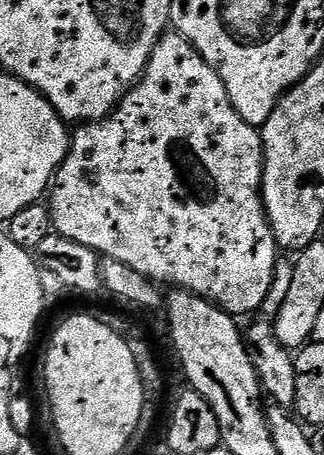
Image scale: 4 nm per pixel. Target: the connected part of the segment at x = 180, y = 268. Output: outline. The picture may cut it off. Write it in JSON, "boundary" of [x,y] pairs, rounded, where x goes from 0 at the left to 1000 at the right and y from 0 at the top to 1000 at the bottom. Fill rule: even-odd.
{"boundary":[[[512,70],[478,97],[432,180],[361,226],[349,248],[306,268],[241,275],[222,288],[213,341],[176,374],[170,407],[148,429],[145,451],[167,508],[191,514],[207,527],[231,527],[231,536],[256,536],[306,563],[367,571],[392,580],[392,589],[417,589],[417,598],[472,613],[488,624],[525,620],[525,631],[608,646],[657,670],[679,673],[694,688],[741,695],[799,679],[827,659],[830,644],[843,637],[843,609],[855,602],[861,543],[830,479],[818,470],[818,451],[806,446],[806,389],[815,367],[818,319],[806,314],[802,284],[762,273],[762,264],[750,264],[750,255],[725,246],[688,176],[639,141],[639,132],[627,132],[620,116],[559,75]]]}

